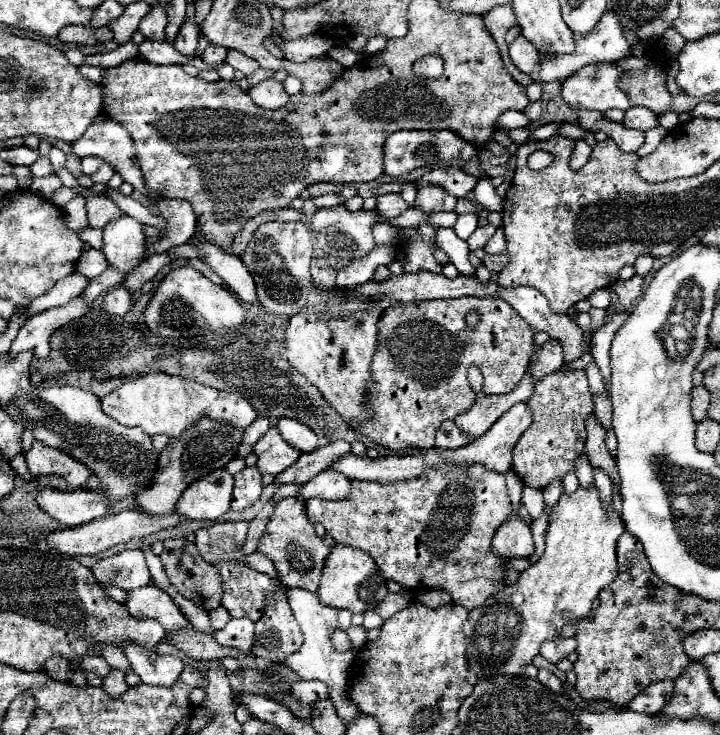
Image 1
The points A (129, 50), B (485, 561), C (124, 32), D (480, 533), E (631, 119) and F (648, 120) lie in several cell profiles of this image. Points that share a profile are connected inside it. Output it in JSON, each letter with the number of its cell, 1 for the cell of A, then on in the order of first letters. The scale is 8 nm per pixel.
{"A":1,"B":2,"C":3,"D":2,"E":4,"F":4}

